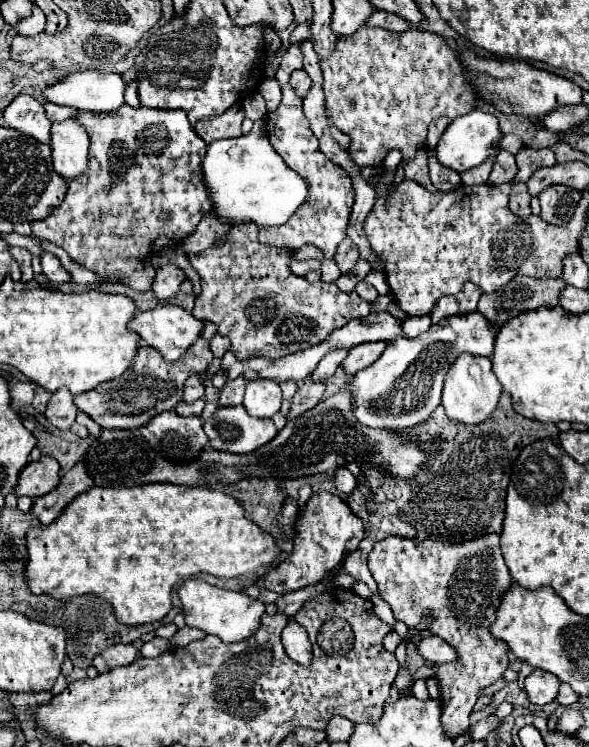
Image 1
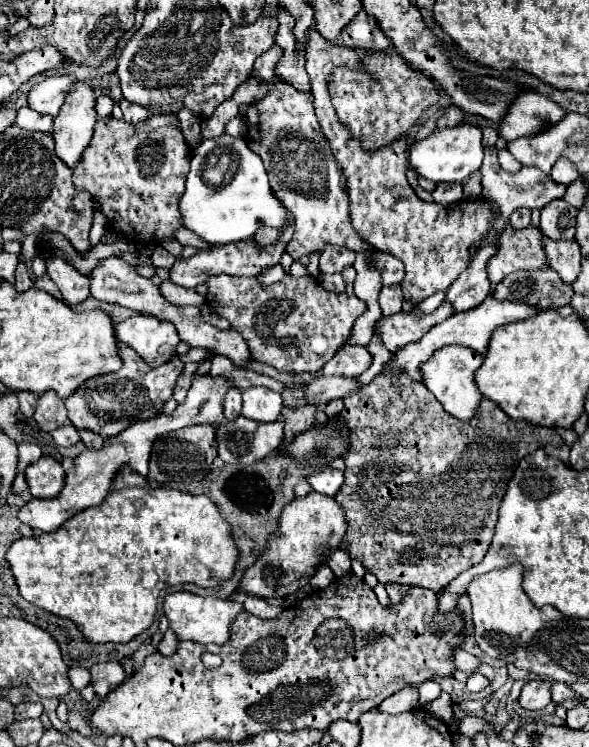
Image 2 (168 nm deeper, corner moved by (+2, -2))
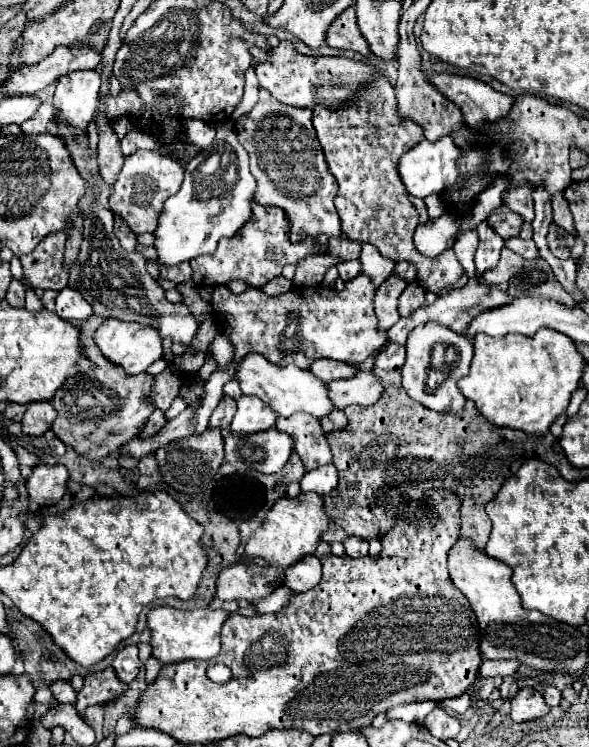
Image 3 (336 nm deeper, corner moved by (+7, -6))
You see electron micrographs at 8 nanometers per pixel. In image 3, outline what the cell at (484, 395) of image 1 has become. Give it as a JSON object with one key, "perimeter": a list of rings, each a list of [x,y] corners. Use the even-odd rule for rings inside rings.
{"perimeter":[[[435,322],[417,326],[407,338],[407,360],[401,368],[403,388],[405,392],[435,412],[459,412],[465,406],[465,396],[459,392],[457,382],[469,372],[469,364],[473,358],[473,344],[455,334],[449,328],[443,328]]]}

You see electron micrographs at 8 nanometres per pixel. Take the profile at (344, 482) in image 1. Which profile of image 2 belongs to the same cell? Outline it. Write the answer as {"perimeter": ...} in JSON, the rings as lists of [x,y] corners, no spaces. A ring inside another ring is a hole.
{"perimeter":[[[324,468],[308,476],[308,484],[312,486],[312,490],[326,496],[334,496],[340,490],[342,482],[344,482],[344,474],[334,468]]]}

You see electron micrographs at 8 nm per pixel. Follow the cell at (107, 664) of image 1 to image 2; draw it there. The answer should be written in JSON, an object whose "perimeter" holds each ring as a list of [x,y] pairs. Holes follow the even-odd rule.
{"perimeter":[[[106,662],[106,664],[94,664],[90,668],[92,674],[92,686],[98,698],[104,698],[104,694],[108,694],[110,690],[114,690],[116,686],[120,686],[126,678],[124,668],[120,666],[120,662]]]}

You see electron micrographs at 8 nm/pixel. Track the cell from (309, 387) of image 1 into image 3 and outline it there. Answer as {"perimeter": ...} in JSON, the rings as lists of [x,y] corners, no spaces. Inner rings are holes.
{"perimeter":[[[359,370],[353,378],[331,380],[327,384],[327,390],[331,394],[333,406],[343,410],[349,404],[361,404],[361,406],[375,404],[383,392],[383,386],[371,372]]]}

